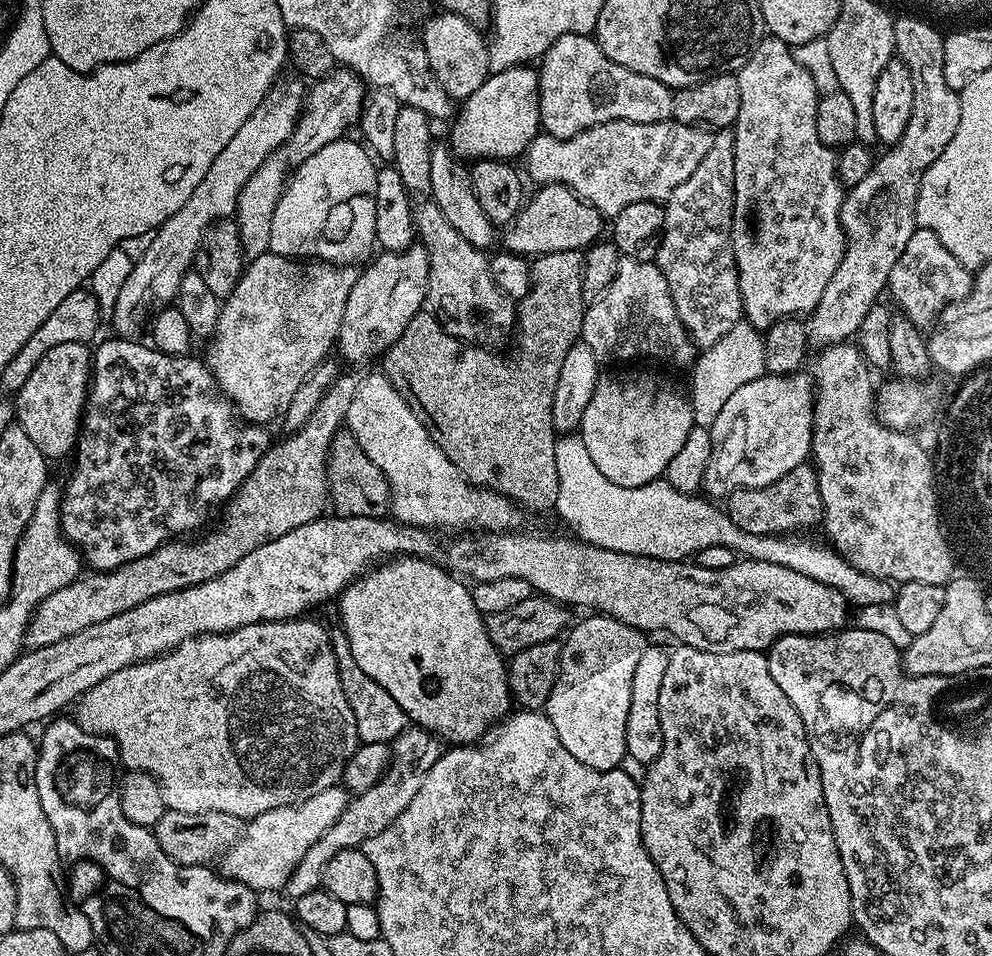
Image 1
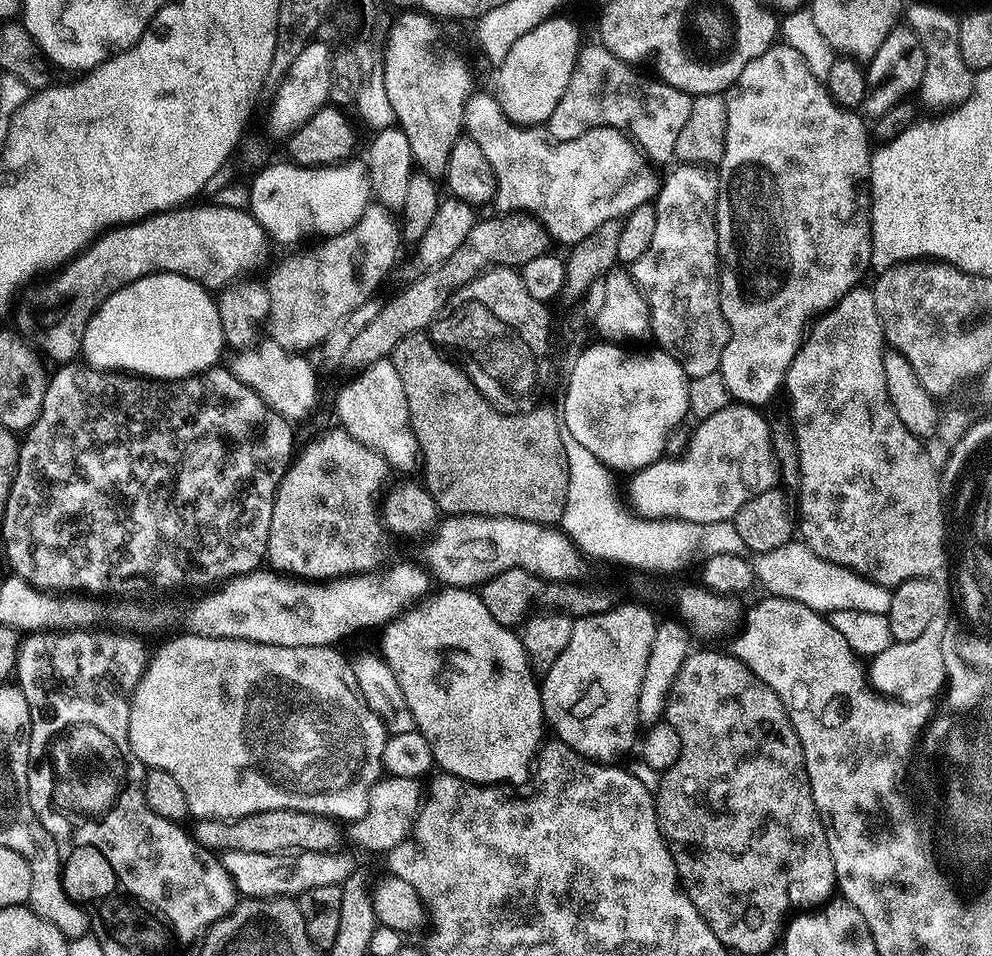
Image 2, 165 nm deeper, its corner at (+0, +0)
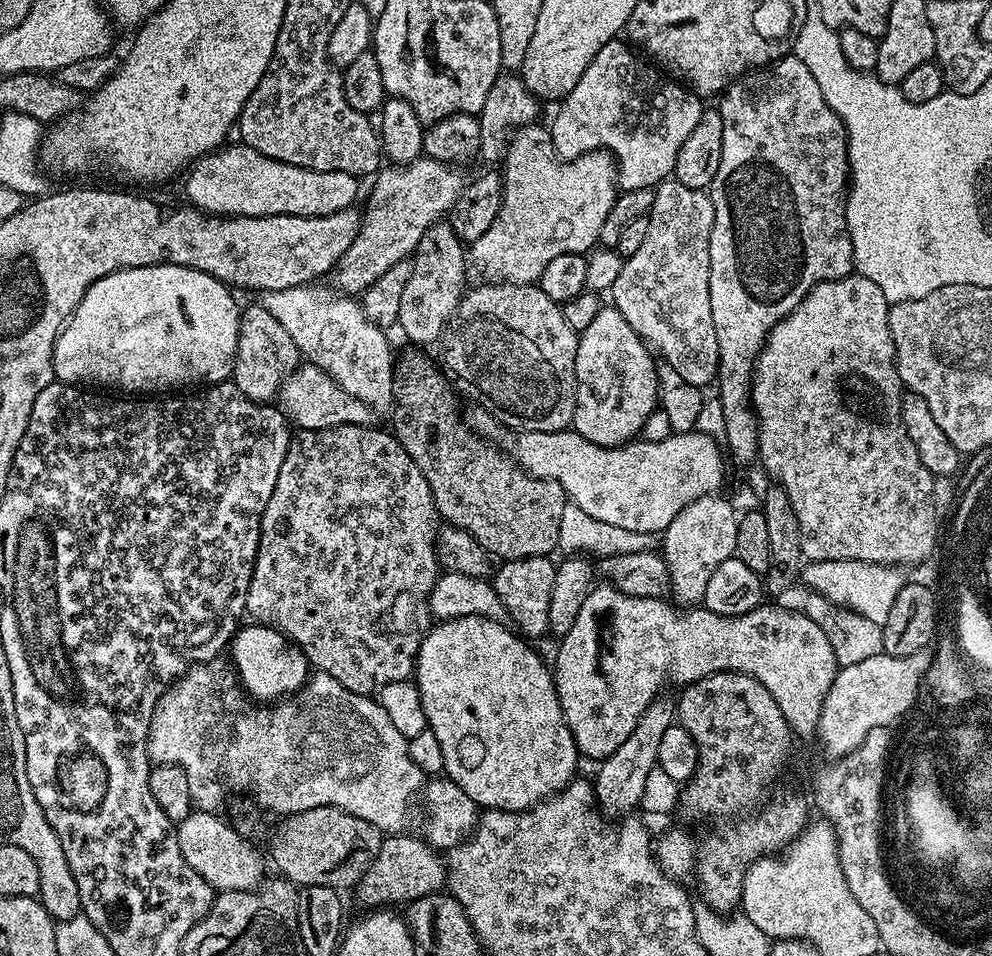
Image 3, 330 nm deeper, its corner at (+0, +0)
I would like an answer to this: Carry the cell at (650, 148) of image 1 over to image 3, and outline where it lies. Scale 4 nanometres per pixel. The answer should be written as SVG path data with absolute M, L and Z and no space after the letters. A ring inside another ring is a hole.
M529 126L521 128L509 139L508 150L502 157L502 179L504 182L504 197L500 203L498 210L498 218L494 218L494 226L490 226L490 230L486 230L486 234L482 234L482 238L471 241L470 244L470 260L476 268L485 277L485 281L493 284L536 284L539 281L542 270L546 270L546 265L554 258L558 258L558 254L574 254L575 252L584 254L589 250L597 247L600 231L602 230L602 222L606 222L606 214L610 214L610 210L614 206L618 195L618 185L616 183L616 161L611 152L603 150L599 152L588 152L585 156L579 156L577 160L561 160L556 155L556 151L552 149L552 134L547 127Z

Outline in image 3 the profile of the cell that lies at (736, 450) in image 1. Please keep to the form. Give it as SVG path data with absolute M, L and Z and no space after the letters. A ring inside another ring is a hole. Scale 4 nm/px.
M479 406L473 408L472 420L470 419L470 427L473 432L499 445L528 475L536 476L540 480L553 480L554 482L558 482L562 486L564 495L568 497L569 501L578 505L582 510L586 510L586 514L590 514L590 518L598 518L598 522L606 522L610 526L622 526L622 530L650 532L653 534L663 533L664 529L670 526L670 522L674 522L674 518L678 518L678 514L683 508L698 498L719 493L721 491L720 487L724 484L724 460L720 457L721 445L711 437L697 430L678 432L668 436L664 441L644 440L643 442L629 442L618 448L603 448L594 442L590 442L586 438L582 438L574 430L565 430L563 432L518 432L514 428L506 428L503 424L497 422L485 408Z

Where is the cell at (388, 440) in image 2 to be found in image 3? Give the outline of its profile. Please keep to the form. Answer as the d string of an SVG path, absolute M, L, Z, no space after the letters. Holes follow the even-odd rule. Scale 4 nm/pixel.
M316 287L265 292L262 303L286 329L286 334L294 338L297 350L302 354L312 352L311 363L330 376L339 388L368 405L373 413L387 413L394 404L394 352L392 356L392 348L384 337L385 329L368 320L365 310L353 297Z

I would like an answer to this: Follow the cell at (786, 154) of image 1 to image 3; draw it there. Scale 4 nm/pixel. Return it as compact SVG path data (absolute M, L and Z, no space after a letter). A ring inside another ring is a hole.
M785 54L779 60L751 72L745 72L740 79L729 84L722 93L718 111L722 114L722 162L718 162L718 174L714 174L714 182L710 189L712 205L714 206L714 226L710 234L710 310L714 318L714 330L718 338L718 354L720 366L718 372L718 385L720 391L718 397L722 404L725 428L725 445L733 458L744 466L756 464L759 459L760 430L759 420L749 403L752 391L752 373L754 361L764 347L770 330L782 318L786 318L796 309L798 302L810 294L814 286L818 286L827 280L837 280L843 276L851 276L854 272L852 263L852 243L844 217L844 202L846 193L850 187L850 173L848 171L848 138L844 135L844 124L830 110L828 103L822 98L822 92L818 90L818 82L814 82L814 76L806 65L794 54Z

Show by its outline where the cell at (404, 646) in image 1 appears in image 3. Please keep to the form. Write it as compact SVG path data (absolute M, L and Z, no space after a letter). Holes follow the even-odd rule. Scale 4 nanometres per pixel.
M467 616L457 620L446 620L429 628L416 655L414 683L422 698L422 710L426 714L428 723L427 731L432 732L434 738L438 738L438 746L442 748L442 762L447 779L455 782L462 790L466 790L466 794L470 794L472 801L481 809L498 812L525 812L527 808L532 808L540 801L547 800L549 796L555 796L556 793L562 791L577 775L576 763L581 763L582 757L576 751L576 743L570 730L564 725L562 706L558 702L556 682L549 665L548 668L544 665L543 658L532 649L535 647L531 643L521 639L511 627L508 629L503 628L504 626L501 621L491 620L485 616Z

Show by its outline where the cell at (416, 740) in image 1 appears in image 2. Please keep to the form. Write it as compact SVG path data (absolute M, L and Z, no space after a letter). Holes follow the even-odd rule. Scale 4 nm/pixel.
M327 850L324 852L293 851L291 854L271 852L254 854L253 852L223 853L224 869L236 884L241 897L254 900L271 900L277 896L299 897L300 893L314 886L334 886L344 884L357 871L358 864L348 852Z

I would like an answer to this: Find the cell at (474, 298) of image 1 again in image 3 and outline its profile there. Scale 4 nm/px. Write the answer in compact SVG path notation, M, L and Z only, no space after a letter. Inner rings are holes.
M491 282L483 285L485 288L476 288L465 291L463 299L457 306L456 312L444 329L442 345L444 344L444 364L443 367L449 373L453 372L458 379L470 387L476 388L480 395L479 407L485 408L493 418L503 424L506 428L514 428L518 432L563 432L571 425L576 409L576 355L578 354L578 342L580 337L566 322L564 309L556 304L536 284L493 284Z

